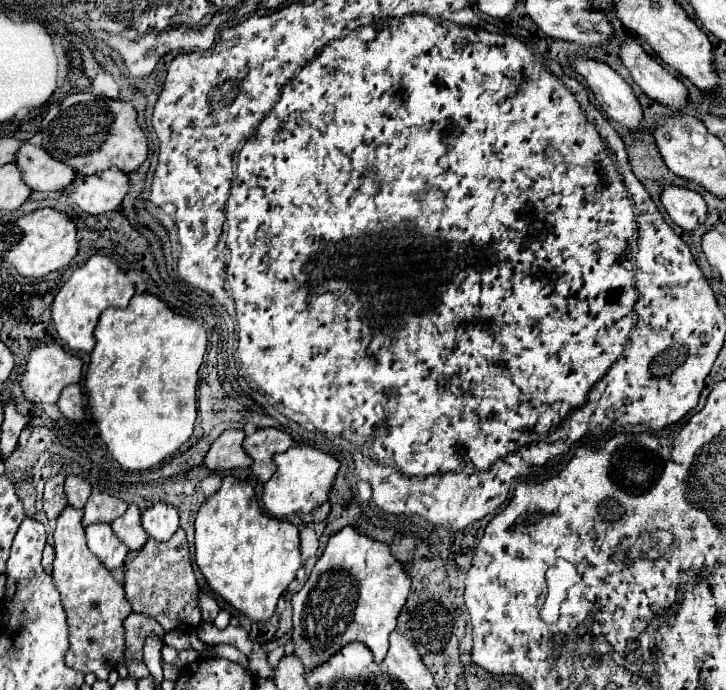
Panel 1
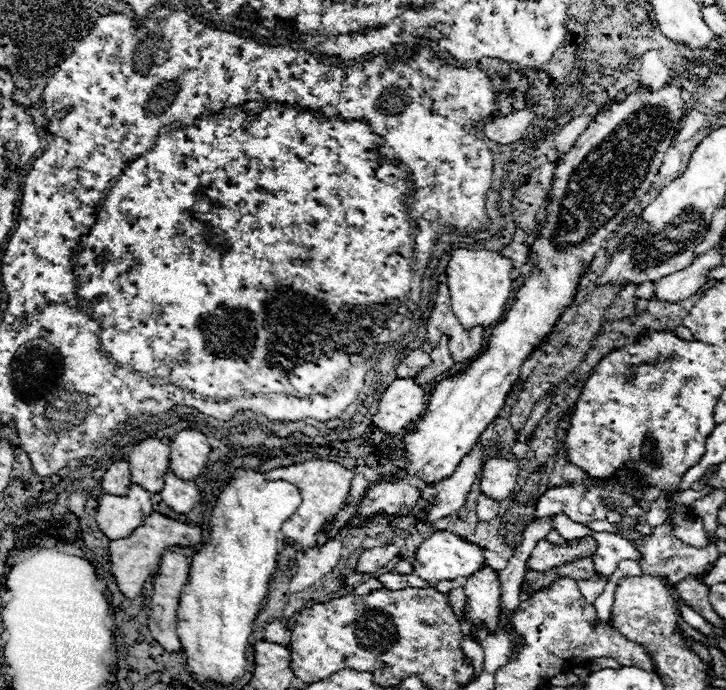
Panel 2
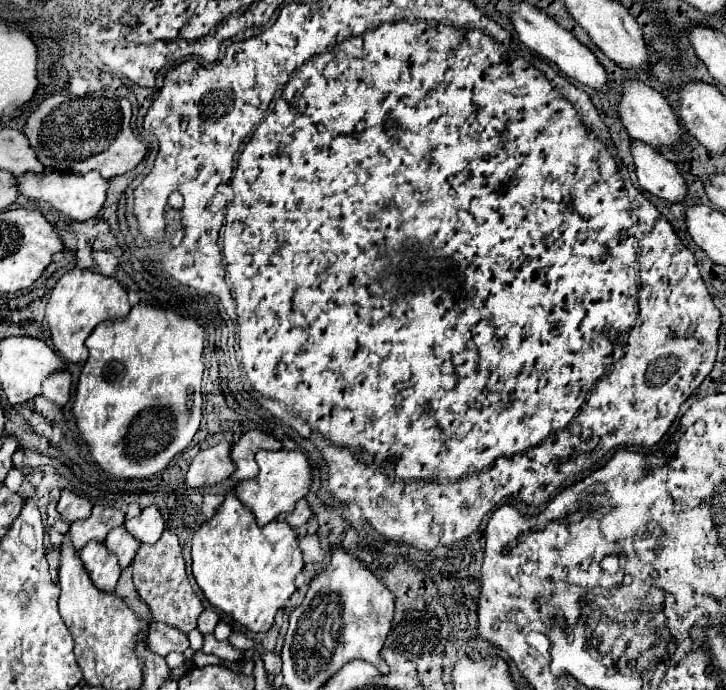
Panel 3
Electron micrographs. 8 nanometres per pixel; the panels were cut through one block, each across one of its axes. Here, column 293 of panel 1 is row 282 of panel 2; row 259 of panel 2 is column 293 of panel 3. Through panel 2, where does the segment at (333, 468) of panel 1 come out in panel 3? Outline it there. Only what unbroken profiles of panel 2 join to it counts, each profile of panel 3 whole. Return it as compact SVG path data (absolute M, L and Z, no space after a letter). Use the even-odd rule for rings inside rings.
M260 450L256 454L256 462L260 466L258 476L252 480L238 482L234 494L240 498L244 506L248 506L254 512L258 526L264 526L272 522L278 514L286 514L294 510L294 504L308 494L312 472L308 458L300 450L278 450L278 452Z

